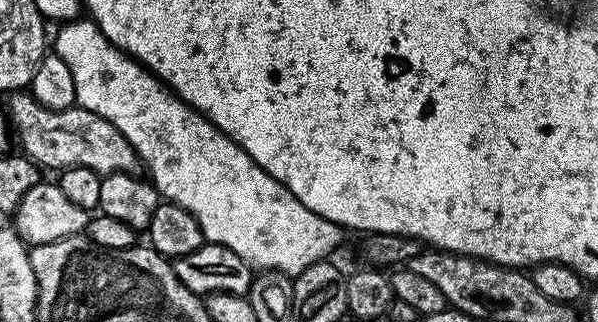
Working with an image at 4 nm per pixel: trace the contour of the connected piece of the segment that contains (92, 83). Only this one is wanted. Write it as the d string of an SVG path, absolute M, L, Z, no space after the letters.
M79 17L73 21L63 22L59 27L62 28L59 29L58 36L55 39L53 36L52 39L52 51L53 54L60 57L60 61L64 61L64 65L68 65L68 69L72 73L72 82L76 84L75 104L96 113L100 117L104 117L104 121L112 121L112 125L116 125L116 129L120 129L120 133L128 139L132 149L138 154L144 171L146 167L147 172L145 171L145 174L152 180L159 196L167 203L180 205L180 209L188 209L192 213L192 217L196 217L205 242L219 243L228 249L232 249L232 253L236 253L236 257L240 257L245 263L250 264L251 268L258 271L279 271L291 277L304 273L304 269L308 269L308 265L316 265L329 260L333 256L330 254L342 243L343 228L332 222L331 219L320 217L315 211L308 209L308 205L304 205L294 196L286 184L276 181L276 177L272 177L267 171L260 169L260 165L256 165L256 161L252 161L252 157L248 157L248 153L244 153L244 149L240 149L240 145L236 145L236 141L229 139L224 132L216 129L216 125L209 123L201 113L188 106L183 99L179 99L161 79L157 79L134 56L125 55L116 45L112 45L112 41L108 41L108 37L104 37L104 33L94 24L93 19Z

